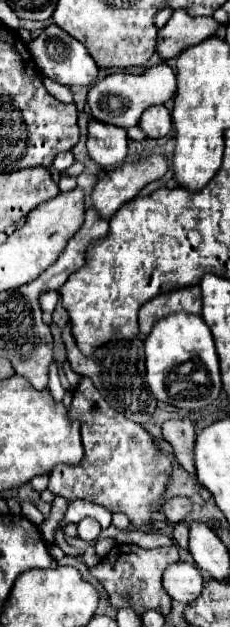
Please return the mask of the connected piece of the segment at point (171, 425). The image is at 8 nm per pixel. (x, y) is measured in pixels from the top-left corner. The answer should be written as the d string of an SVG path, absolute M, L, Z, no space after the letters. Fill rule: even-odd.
M189 418L181 420L169 420L163 424L163 438L173 446L177 462L193 476L193 480L199 484L195 476L195 462L193 462L193 446L195 446L195 426Z

